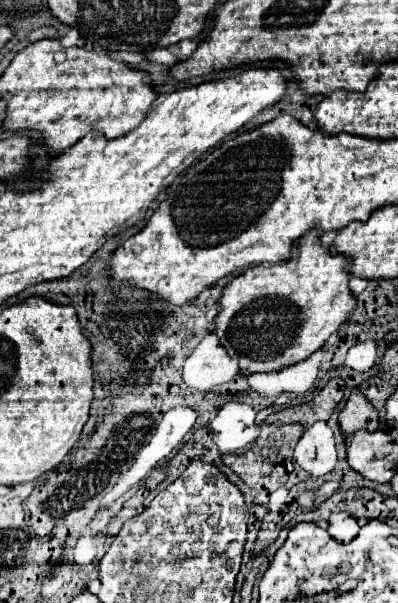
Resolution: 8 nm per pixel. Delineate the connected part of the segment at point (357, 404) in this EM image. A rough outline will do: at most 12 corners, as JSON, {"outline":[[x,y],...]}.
{"outline":[[359,391],[339,413],[345,435],[375,431],[379,413]]}

